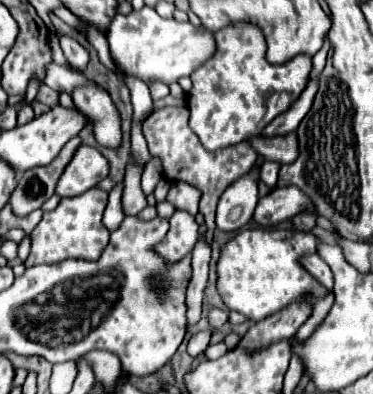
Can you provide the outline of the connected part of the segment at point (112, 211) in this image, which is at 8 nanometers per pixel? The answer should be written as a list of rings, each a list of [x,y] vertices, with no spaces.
[[[118,182],[112,190],[110,190],[110,198],[108,198],[108,206],[104,210],[104,218],[102,218],[102,224],[114,232],[118,230],[120,222],[126,218],[124,214],[124,208],[122,208],[122,190],[124,190],[124,182]]]

